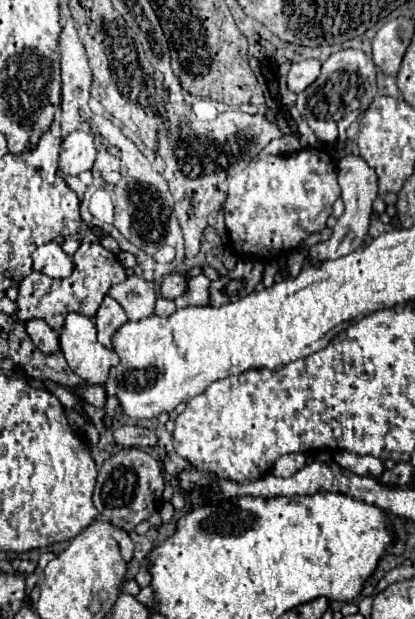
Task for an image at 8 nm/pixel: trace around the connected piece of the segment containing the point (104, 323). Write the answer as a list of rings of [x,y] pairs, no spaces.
[[[106,295],[96,317],[94,317],[94,323],[96,323],[96,329],[98,329],[98,341],[104,345],[104,347],[112,347],[110,345],[110,339],[114,335],[114,331],[124,325],[128,319],[126,319],[126,313],[124,309],[110,297]]]

